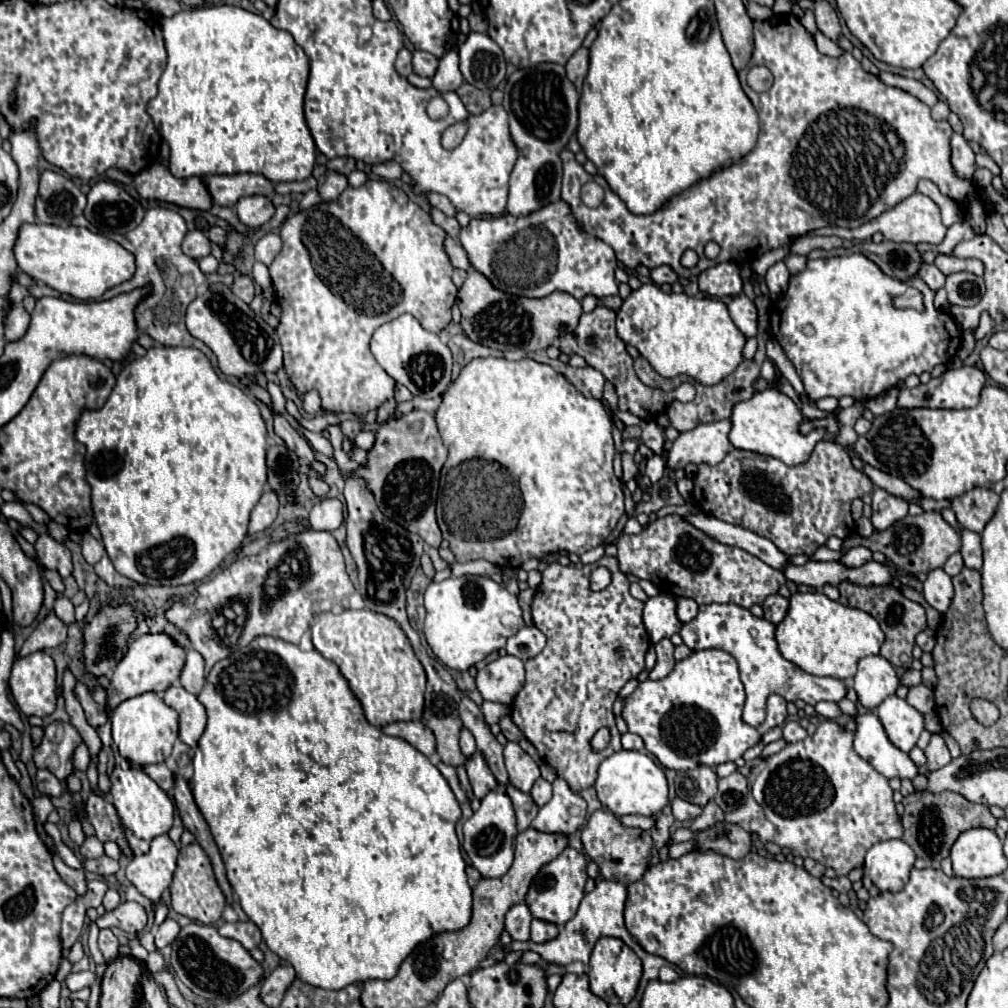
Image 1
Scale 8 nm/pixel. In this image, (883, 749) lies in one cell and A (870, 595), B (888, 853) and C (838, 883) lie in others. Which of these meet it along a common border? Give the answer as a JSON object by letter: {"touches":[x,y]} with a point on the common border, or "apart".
{"A":"apart","B":"apart","C":"apart"}

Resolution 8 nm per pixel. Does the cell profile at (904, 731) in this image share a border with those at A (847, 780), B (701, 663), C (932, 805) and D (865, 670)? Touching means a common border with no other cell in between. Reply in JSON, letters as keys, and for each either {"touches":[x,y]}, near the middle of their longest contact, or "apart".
{"A":"apart","B":"apart","C":"apart","D":{"touches":[884,699]}}

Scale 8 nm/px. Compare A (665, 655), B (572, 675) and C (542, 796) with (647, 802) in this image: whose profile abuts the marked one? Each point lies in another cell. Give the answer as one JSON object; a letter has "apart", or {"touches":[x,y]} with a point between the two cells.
{"A":"apart","B":{"touches":[602,761]},"C":"apart"}

